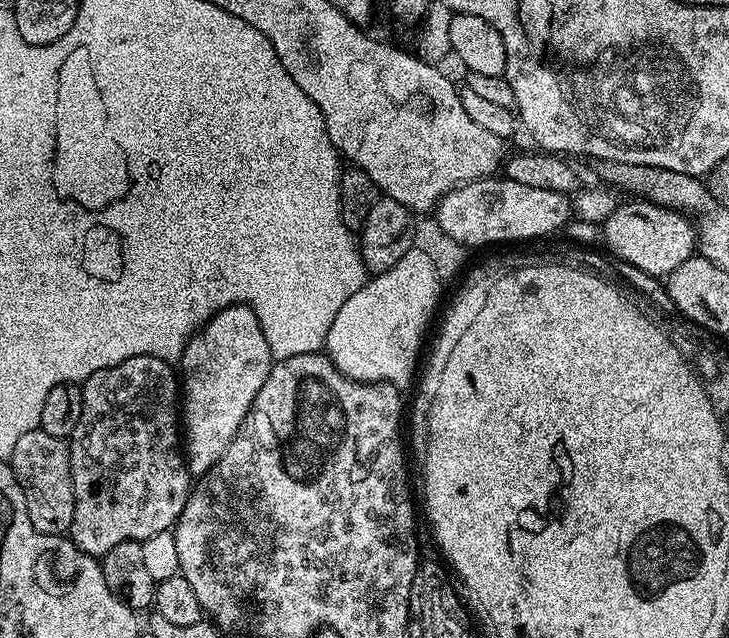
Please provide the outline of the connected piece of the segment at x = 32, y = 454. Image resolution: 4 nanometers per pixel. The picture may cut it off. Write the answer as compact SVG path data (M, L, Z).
M39 430L22 434L14 442L10 463L26 498L26 510L34 530L47 536L58 536L67 533L74 518L74 486L70 474L70 454L64 440L54 438Z

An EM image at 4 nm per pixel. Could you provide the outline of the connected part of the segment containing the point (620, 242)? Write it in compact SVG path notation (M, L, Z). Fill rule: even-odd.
M647 198L638 199L629 204L617 203L616 209L602 223L602 244L617 261L637 267L650 276L666 278L697 251L697 225L682 211L664 208Z

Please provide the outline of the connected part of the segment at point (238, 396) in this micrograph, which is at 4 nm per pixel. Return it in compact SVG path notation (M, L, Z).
M245 304L214 313L188 340L178 368L182 373L182 448L193 477L203 477L220 461L236 431L244 425L246 414L258 390L262 390L262 382L266 382L273 363L266 334L262 334L254 310Z

